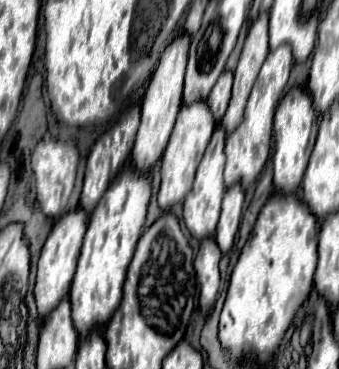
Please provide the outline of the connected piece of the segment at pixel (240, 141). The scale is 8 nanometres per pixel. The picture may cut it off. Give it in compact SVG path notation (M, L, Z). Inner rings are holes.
M281 46L275 52L267 54L267 58L259 70L259 76L255 80L255 86L249 94L249 100L247 100L247 106L243 112L243 120L231 134L227 134L227 140L225 140L225 156L227 156L225 184L227 186L241 182L243 188L247 188L249 184L255 182L255 178L263 170L269 150L271 150L271 128L273 128L275 106L283 94L291 66L293 66L293 56L291 56L289 46Z

